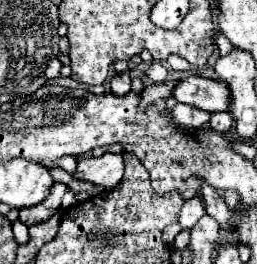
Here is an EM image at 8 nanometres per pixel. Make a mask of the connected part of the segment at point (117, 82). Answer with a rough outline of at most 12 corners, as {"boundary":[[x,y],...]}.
{"boundary":[[130,73],[114,75],[110,87],[114,95],[130,91]]}

